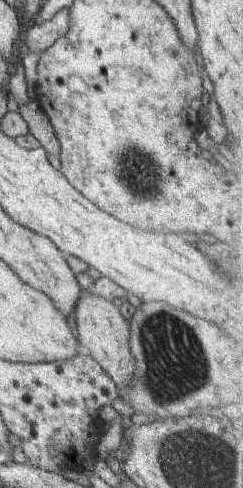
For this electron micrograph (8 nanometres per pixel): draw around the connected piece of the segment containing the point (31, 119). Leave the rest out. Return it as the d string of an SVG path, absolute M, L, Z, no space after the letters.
M37 101L20 106L20 115L25 119L28 131L37 138L46 153L60 156L60 143L48 115L39 107Z

